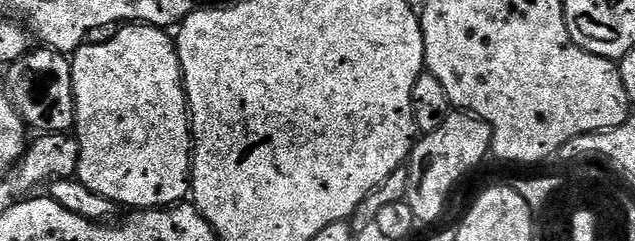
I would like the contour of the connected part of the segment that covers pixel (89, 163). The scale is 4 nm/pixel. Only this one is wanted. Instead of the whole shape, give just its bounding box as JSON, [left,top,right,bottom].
[71,24,193,210]

